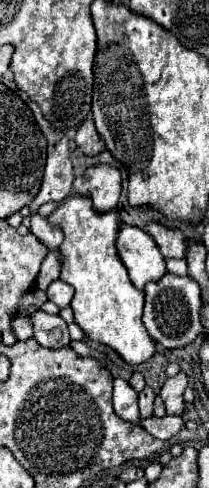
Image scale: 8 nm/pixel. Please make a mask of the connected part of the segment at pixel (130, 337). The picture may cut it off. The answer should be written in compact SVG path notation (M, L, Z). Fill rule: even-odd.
M70 194L60 202L60 208L48 216L48 220L64 230L64 242L60 244L60 280L76 290L70 304L74 322L90 340L112 348L124 362L132 366L148 362L156 354L156 342L148 336L142 324L144 290L136 290L136 286L132 286L126 266L116 252L120 214L116 210L96 214L86 196Z

